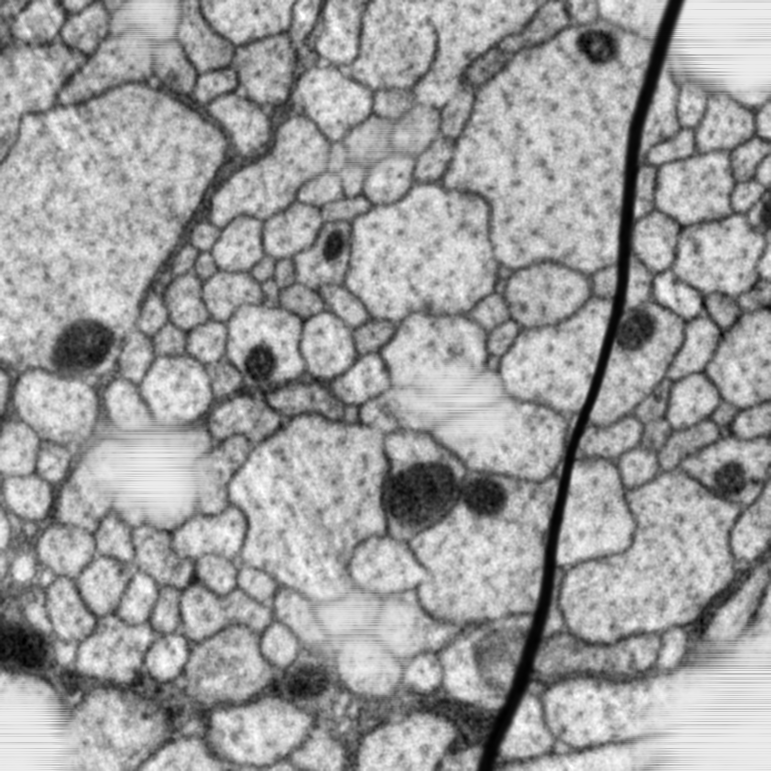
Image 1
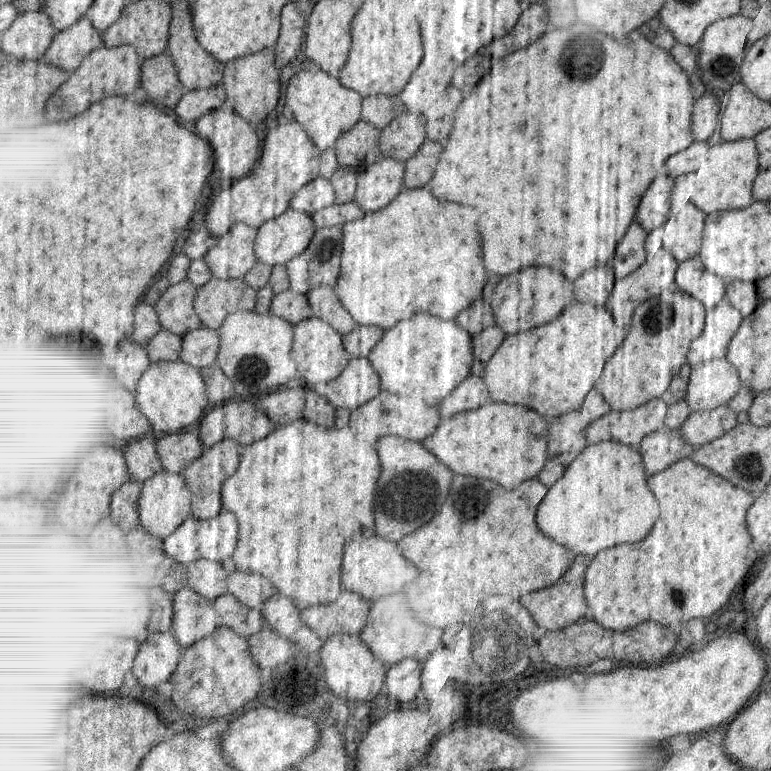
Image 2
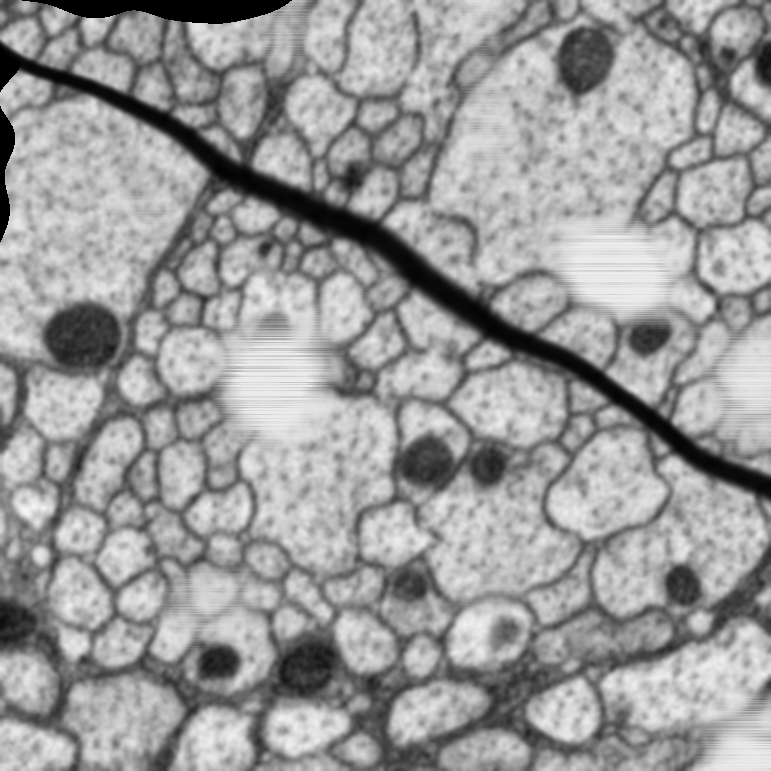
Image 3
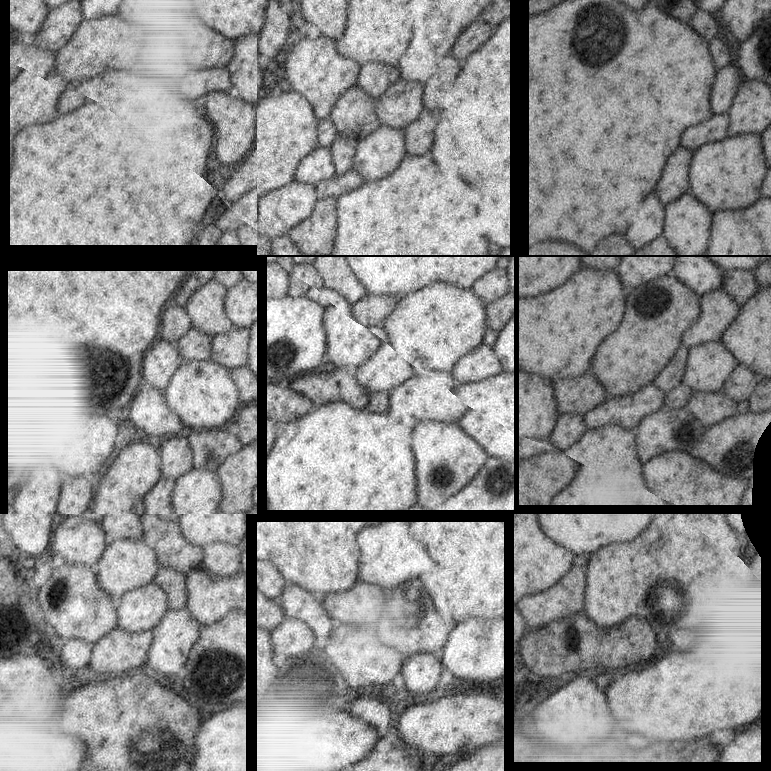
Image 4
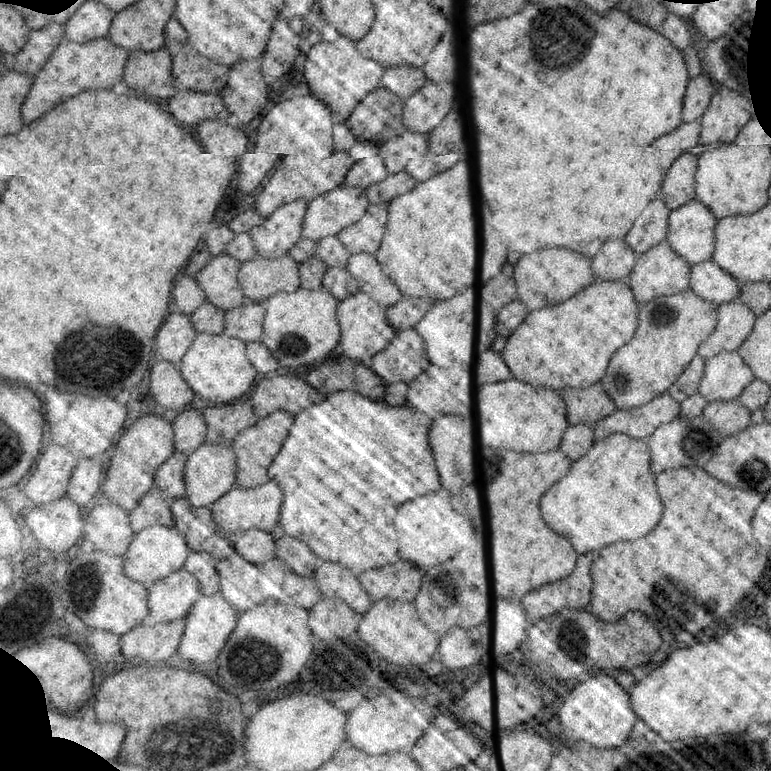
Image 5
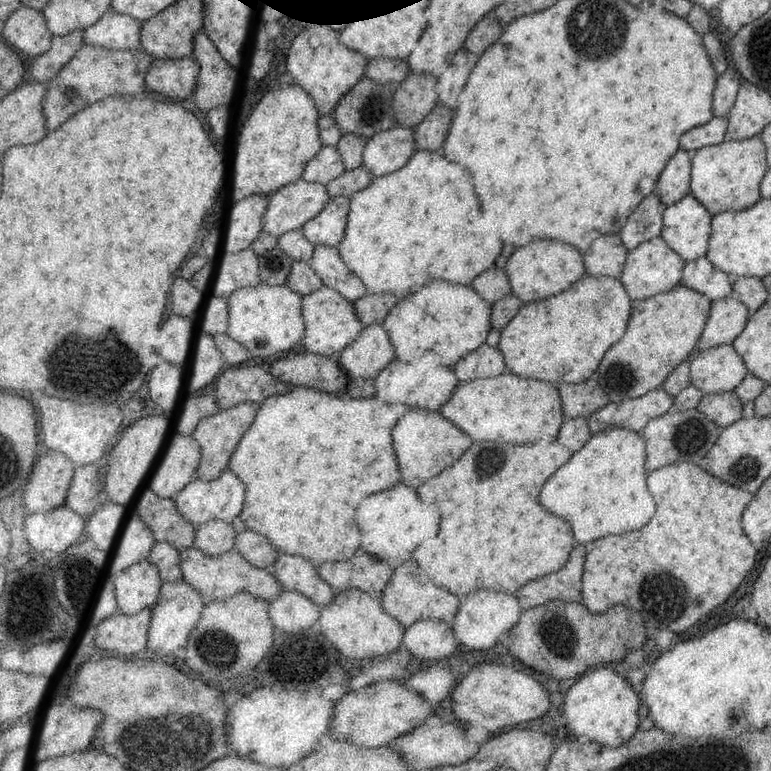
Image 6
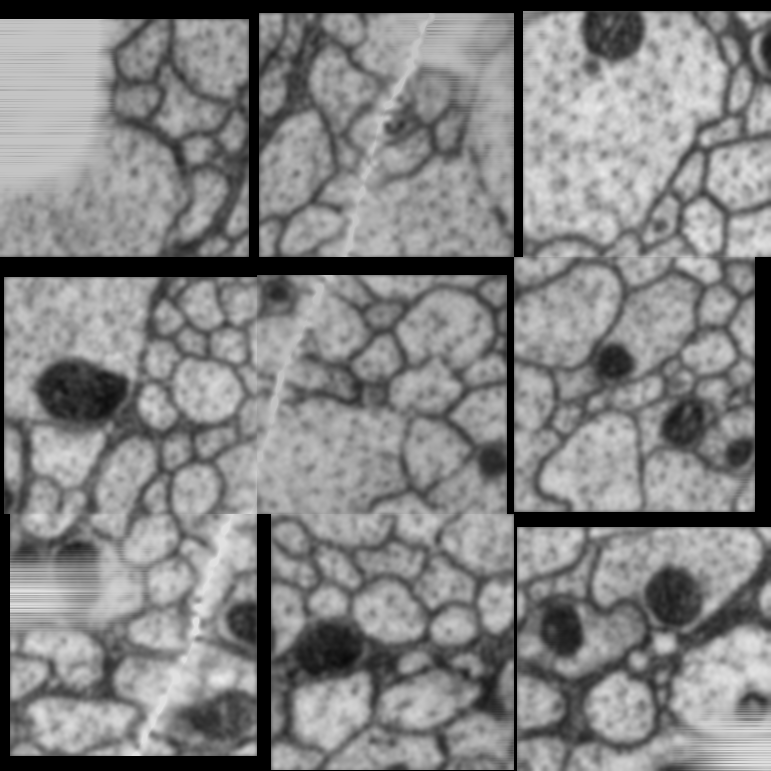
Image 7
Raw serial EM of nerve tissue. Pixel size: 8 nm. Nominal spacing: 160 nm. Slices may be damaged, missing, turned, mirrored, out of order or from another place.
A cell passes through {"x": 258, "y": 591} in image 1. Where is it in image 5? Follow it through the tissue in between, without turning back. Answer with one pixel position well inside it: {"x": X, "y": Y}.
{"x": 297, "y": 554}

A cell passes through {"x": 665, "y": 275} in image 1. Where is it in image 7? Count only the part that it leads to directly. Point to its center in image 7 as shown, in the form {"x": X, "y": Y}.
{"x": 691, "y": 260}

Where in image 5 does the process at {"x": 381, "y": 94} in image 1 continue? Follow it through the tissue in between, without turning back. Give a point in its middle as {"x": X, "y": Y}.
{"x": 404, "y": 80}

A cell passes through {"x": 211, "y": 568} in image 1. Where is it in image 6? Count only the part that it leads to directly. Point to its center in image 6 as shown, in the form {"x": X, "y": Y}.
{"x": 215, "y": 538}

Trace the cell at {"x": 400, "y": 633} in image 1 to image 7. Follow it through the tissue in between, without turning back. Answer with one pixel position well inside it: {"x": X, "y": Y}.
{"x": 442, "y": 582}

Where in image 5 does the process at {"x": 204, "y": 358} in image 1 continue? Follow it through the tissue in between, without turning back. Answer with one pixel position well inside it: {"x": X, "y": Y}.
{"x": 247, "y": 322}

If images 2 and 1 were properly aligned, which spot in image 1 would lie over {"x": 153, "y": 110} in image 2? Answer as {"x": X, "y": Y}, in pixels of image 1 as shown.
{"x": 162, "y": 99}

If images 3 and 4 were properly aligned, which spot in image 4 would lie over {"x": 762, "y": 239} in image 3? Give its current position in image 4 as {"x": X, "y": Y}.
{"x": 770, "y": 224}

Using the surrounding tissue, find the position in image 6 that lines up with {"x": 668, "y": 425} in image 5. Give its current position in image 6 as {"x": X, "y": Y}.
{"x": 659, "y": 424}

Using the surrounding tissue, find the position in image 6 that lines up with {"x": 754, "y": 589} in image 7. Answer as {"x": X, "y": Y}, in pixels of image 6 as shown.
{"x": 745, "y": 585}

